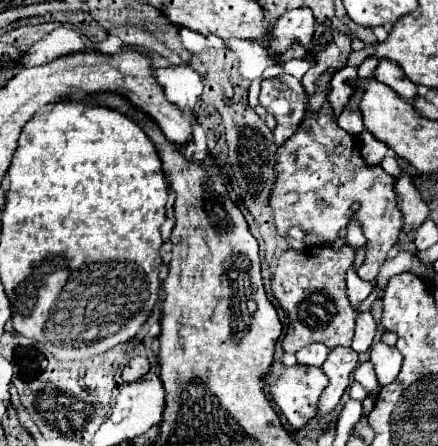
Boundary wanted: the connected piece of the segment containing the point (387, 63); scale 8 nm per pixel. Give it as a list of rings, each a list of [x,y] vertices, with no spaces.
[[[381,58],[375,68],[375,78],[393,88],[401,98],[415,98],[417,86],[403,74],[401,66],[389,58]]]

